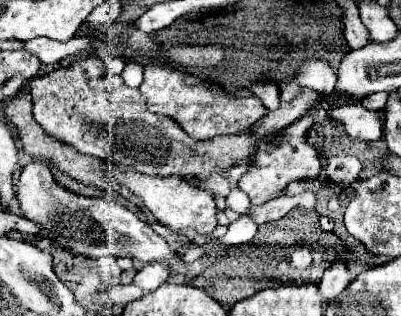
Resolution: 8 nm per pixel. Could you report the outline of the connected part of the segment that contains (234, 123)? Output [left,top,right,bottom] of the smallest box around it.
[140,63,268,141]

